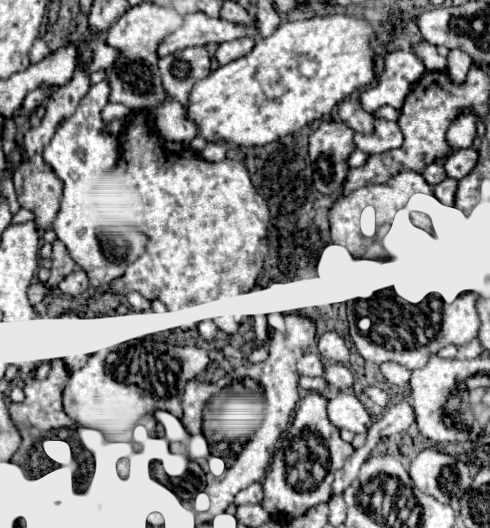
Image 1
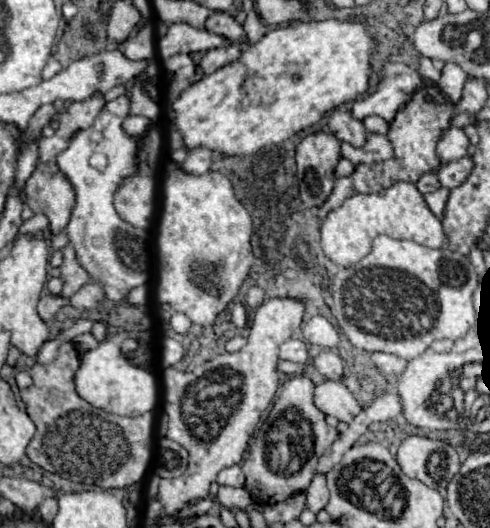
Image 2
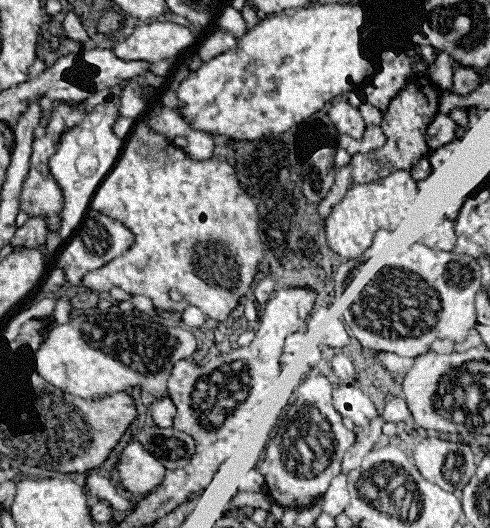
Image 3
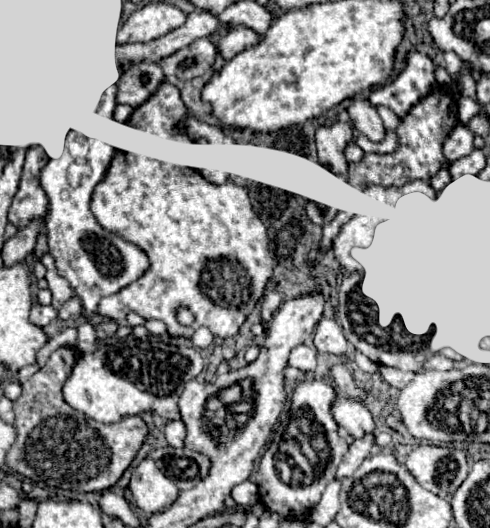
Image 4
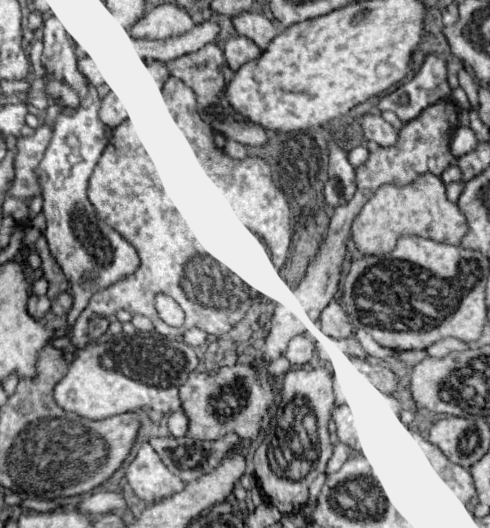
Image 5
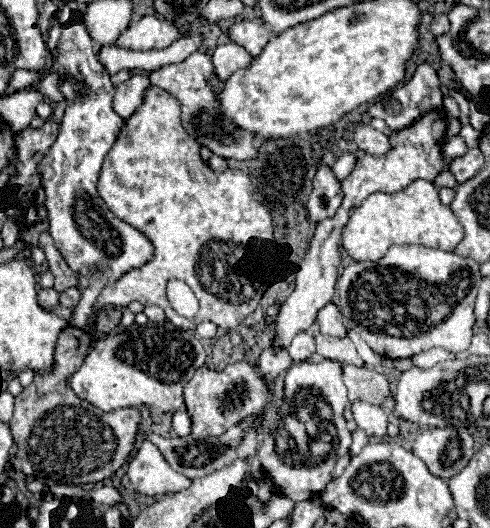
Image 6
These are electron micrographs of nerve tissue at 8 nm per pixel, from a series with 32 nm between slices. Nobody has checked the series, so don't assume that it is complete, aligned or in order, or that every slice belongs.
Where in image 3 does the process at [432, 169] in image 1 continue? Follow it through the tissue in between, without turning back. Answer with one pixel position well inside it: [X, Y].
[422, 169]

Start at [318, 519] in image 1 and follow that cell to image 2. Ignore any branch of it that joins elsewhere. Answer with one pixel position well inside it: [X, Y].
[290, 510]

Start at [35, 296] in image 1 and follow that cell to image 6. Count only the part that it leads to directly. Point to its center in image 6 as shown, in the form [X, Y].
[48, 299]

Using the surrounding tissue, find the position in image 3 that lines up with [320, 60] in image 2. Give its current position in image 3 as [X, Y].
[317, 48]

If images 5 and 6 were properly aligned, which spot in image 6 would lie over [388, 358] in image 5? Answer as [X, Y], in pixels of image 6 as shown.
[379, 364]

